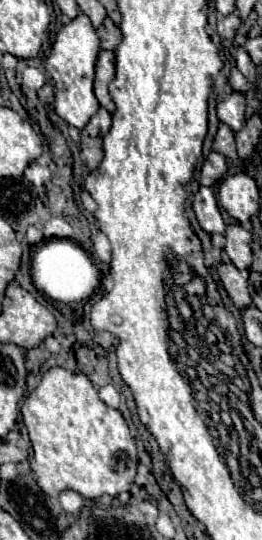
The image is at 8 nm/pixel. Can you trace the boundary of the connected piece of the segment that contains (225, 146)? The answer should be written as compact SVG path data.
M227 124L219 126L219 132L217 132L215 142L213 142L213 148L215 148L215 152L223 154L225 158L231 158L231 160L237 158L237 152L235 152L235 134L233 134L233 130Z

